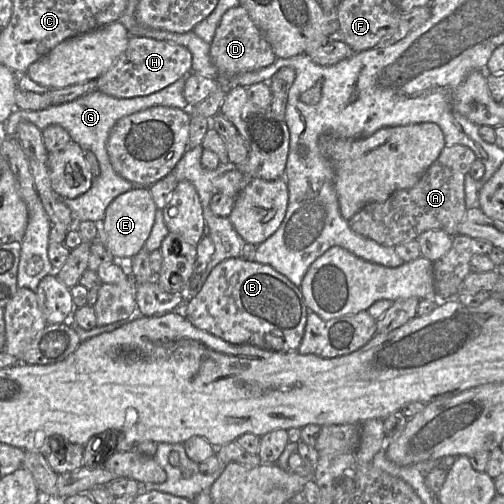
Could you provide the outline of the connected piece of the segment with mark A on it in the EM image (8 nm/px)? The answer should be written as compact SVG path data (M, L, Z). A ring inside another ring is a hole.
M445 146L416 185L394 192L384 202L365 205L348 220L350 228L388 247L415 240L428 230L443 230L452 237L458 235L458 227L467 211L464 178L476 159L474 152L466 146Z

